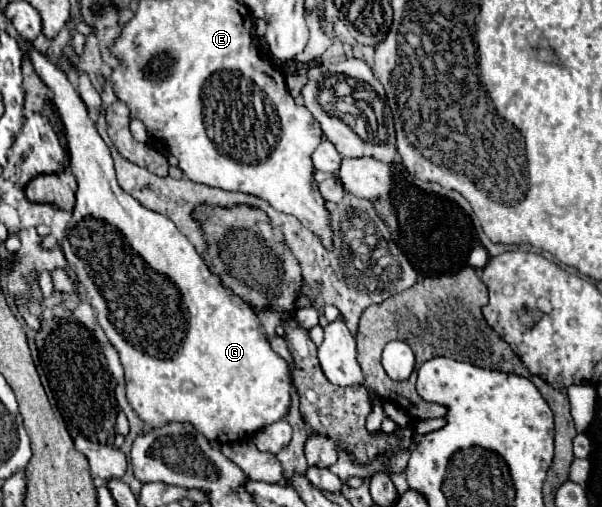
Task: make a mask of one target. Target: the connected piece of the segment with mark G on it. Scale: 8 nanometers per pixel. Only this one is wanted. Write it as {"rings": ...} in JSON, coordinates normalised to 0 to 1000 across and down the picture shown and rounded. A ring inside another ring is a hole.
{"rings":[[[43,91],[40,107],[90,189],[86,201],[93,205],[110,256],[116,331],[130,355],[126,406],[103,473],[103,493],[159,615],[166,647],[199,702],[199,718],[209,734],[209,781],[223,813],[249,844],[269,844],[282,832],[309,832],[346,868],[365,876],[419,864],[429,848],[468,828],[482,801],[478,718],[449,686],[425,615],[399,584],[389,584],[389,576],[369,564],[362,544],[342,529],[316,473],[296,458],[282,430],[239,410],[196,367],[183,296],[106,138],[53,91]],[[286,517],[309,517],[309,529],[289,536],[289,552],[312,611],[312,647],[286,647]]]}

